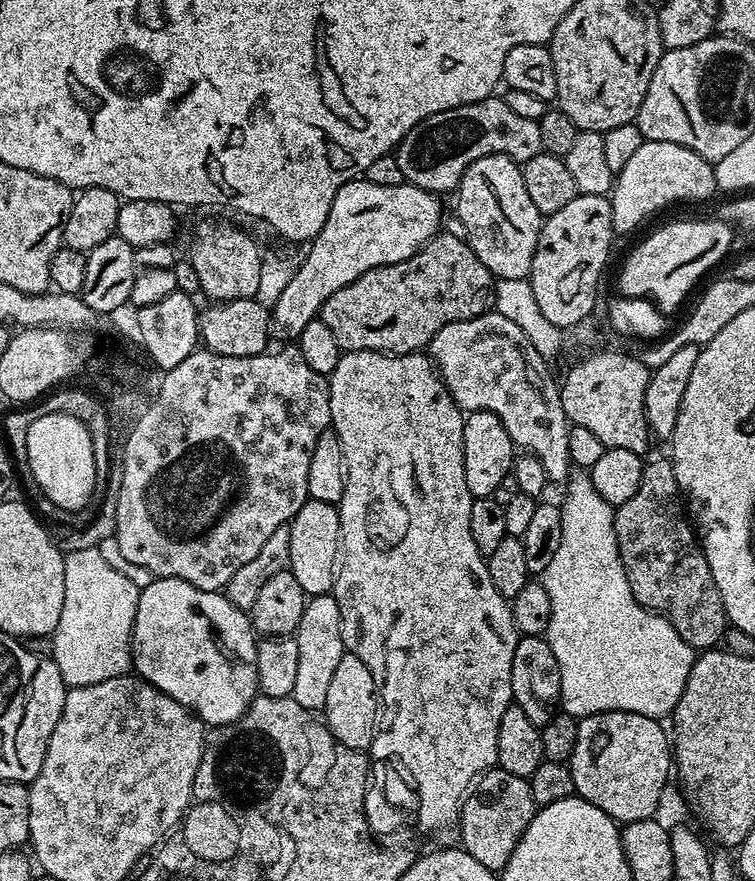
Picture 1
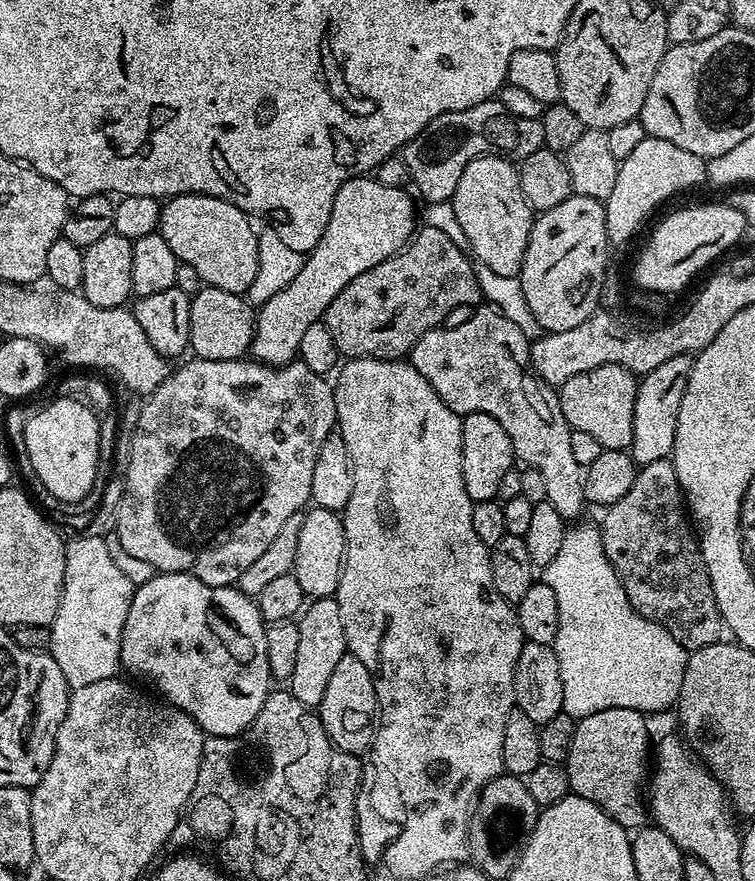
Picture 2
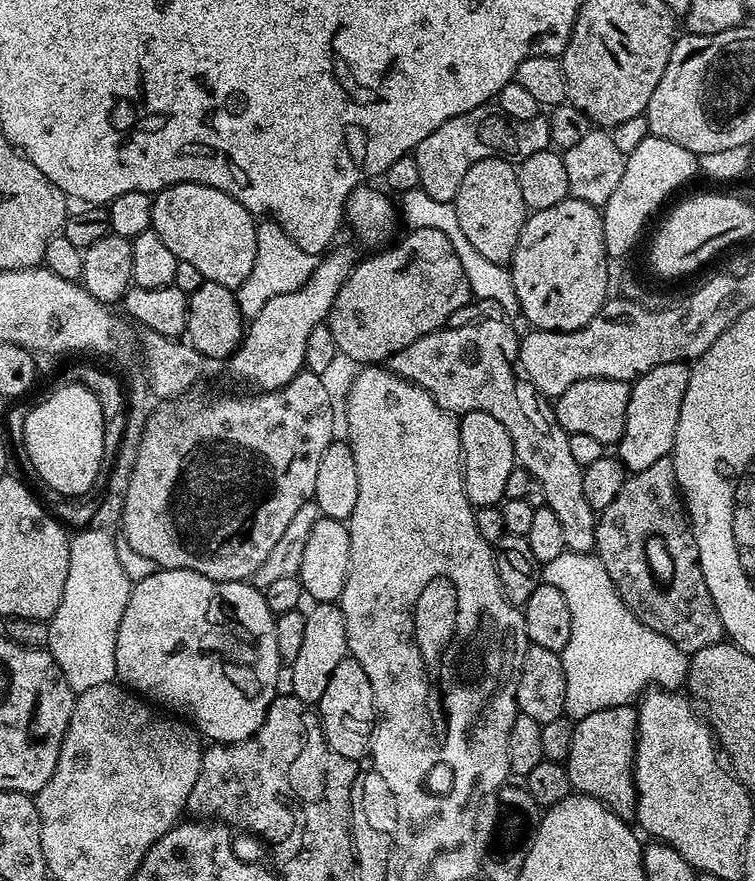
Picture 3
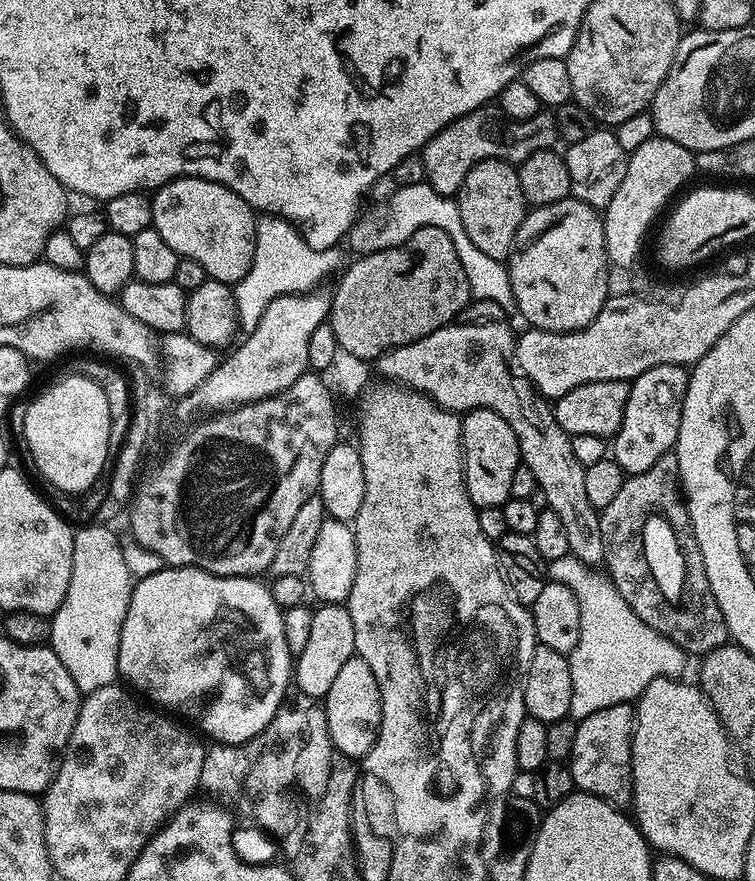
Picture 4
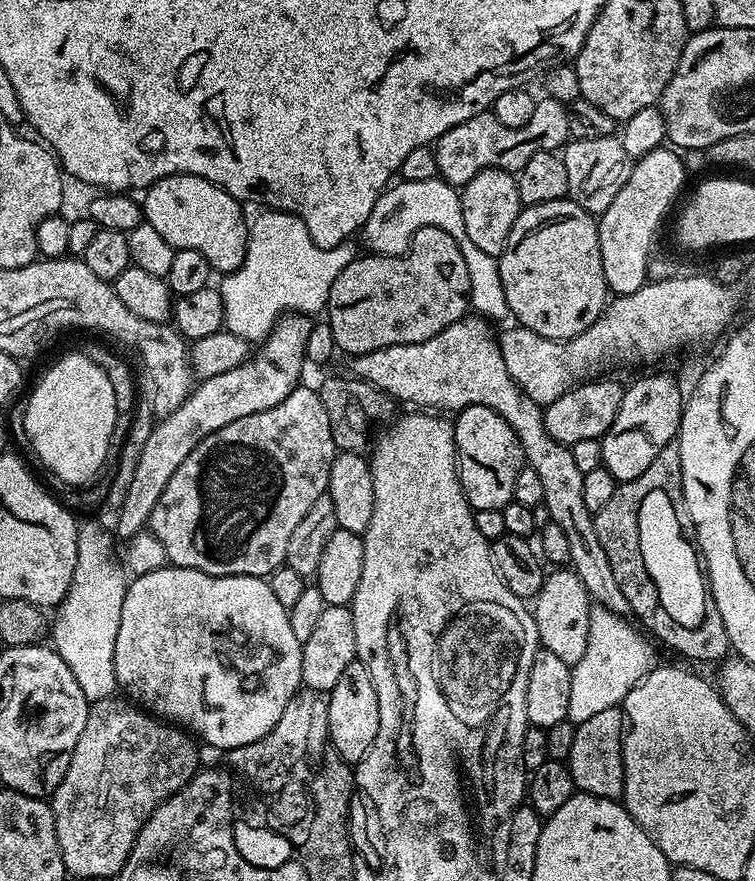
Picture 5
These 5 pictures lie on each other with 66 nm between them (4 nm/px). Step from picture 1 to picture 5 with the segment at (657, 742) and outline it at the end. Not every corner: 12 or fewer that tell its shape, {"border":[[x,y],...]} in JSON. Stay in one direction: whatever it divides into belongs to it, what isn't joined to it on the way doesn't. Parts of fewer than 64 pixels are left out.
{"border":[[619,707],[576,725],[566,761],[586,796],[624,795]]}

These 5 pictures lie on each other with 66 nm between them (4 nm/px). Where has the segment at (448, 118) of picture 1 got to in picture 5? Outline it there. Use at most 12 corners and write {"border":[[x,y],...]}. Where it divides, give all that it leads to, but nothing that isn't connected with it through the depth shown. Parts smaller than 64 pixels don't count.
{"border":[[537,99],[526,126],[491,111],[434,142],[439,179],[463,186],[487,168],[519,173],[570,139],[568,105]]}

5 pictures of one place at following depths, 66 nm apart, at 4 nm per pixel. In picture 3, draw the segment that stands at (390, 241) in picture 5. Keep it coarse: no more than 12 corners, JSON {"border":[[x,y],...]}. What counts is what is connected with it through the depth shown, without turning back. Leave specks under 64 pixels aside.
{"border":[[420,188],[399,197],[409,229],[450,238],[477,301],[519,313],[511,271],[470,246],[452,204]]}

